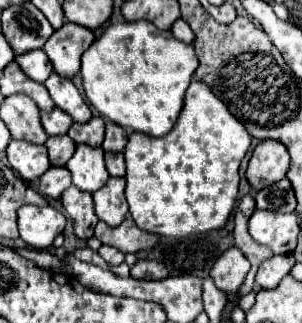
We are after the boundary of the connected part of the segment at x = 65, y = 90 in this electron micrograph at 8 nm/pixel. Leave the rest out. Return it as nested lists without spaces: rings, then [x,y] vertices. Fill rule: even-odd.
[[[50,74],[50,78],[44,82],[44,86],[48,88],[54,104],[60,110],[64,110],[66,114],[70,114],[74,118],[74,122],[88,122],[92,118],[90,106],[84,102],[84,98],[80,96],[80,92],[72,84],[72,80],[62,78],[58,74]]]

